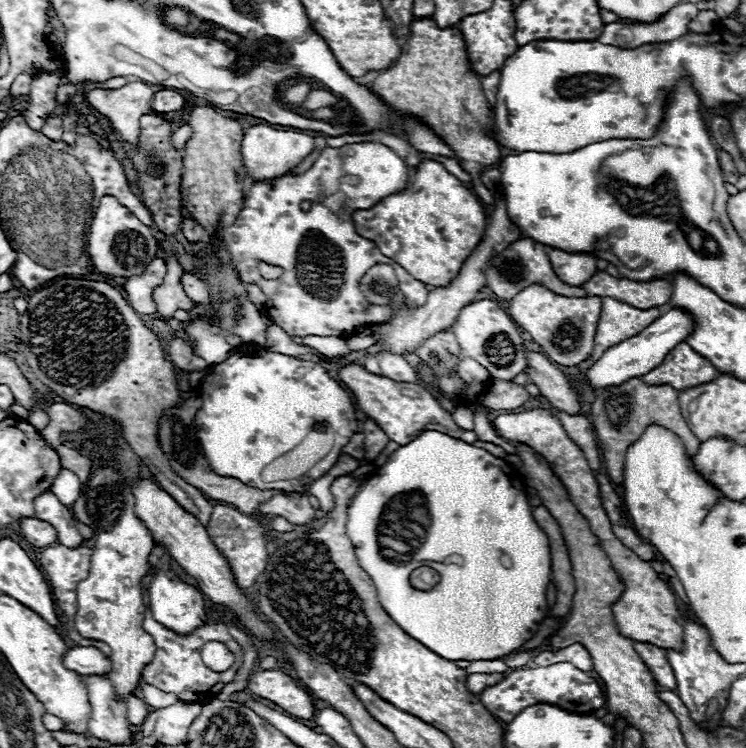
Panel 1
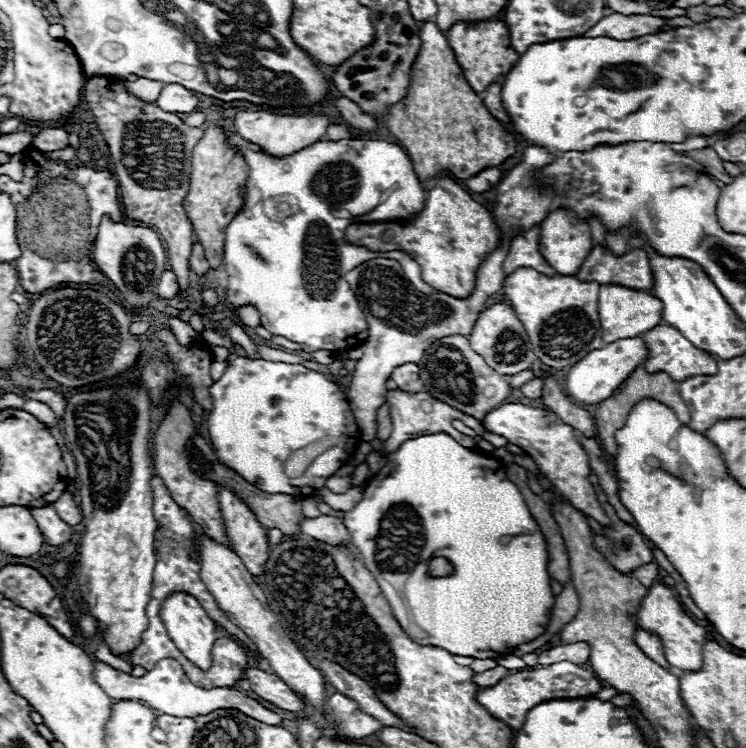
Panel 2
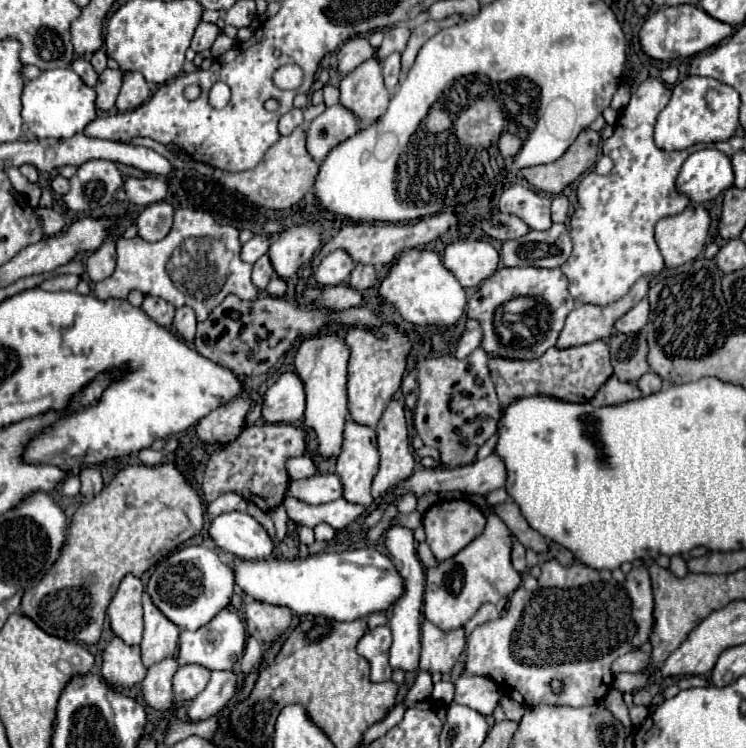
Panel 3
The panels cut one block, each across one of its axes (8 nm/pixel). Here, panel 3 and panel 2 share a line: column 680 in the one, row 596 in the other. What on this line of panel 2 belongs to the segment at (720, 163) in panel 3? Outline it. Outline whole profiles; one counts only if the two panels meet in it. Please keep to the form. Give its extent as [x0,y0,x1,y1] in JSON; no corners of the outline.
[160,592,218,670]

